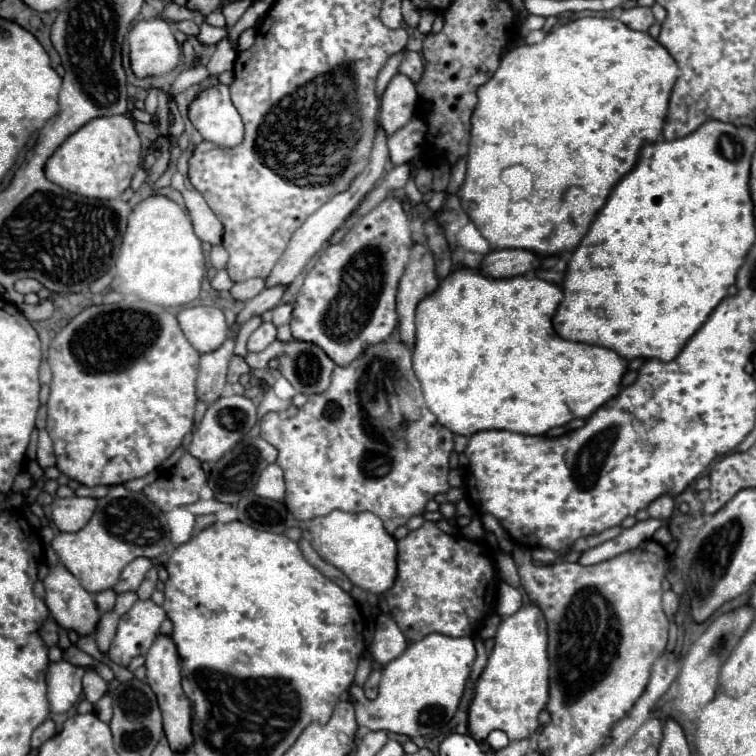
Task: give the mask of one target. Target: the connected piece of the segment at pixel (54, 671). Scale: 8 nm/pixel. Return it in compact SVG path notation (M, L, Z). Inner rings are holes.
M67 660L51 662L47 668L47 700L53 714L63 714L71 710L83 692L81 678L83 668L73 666Z

